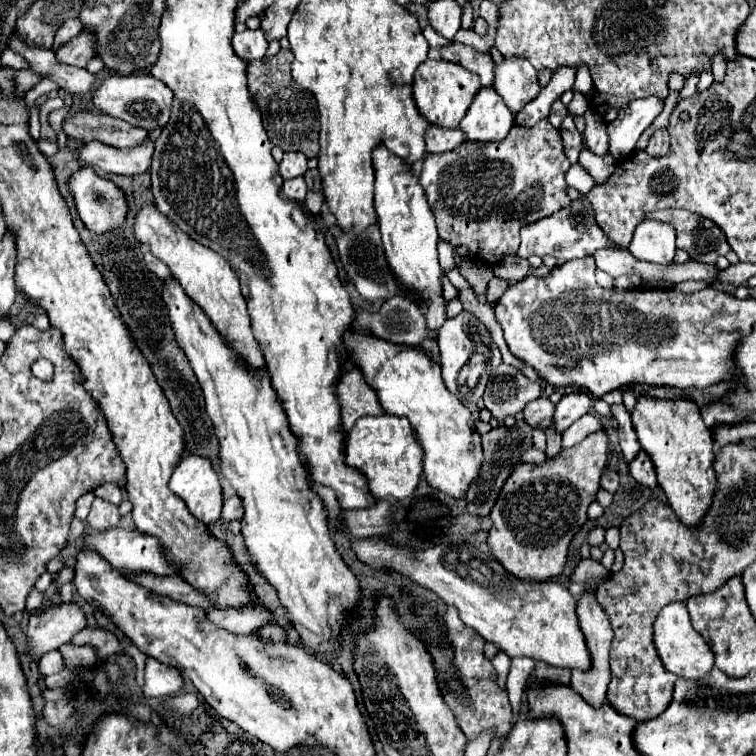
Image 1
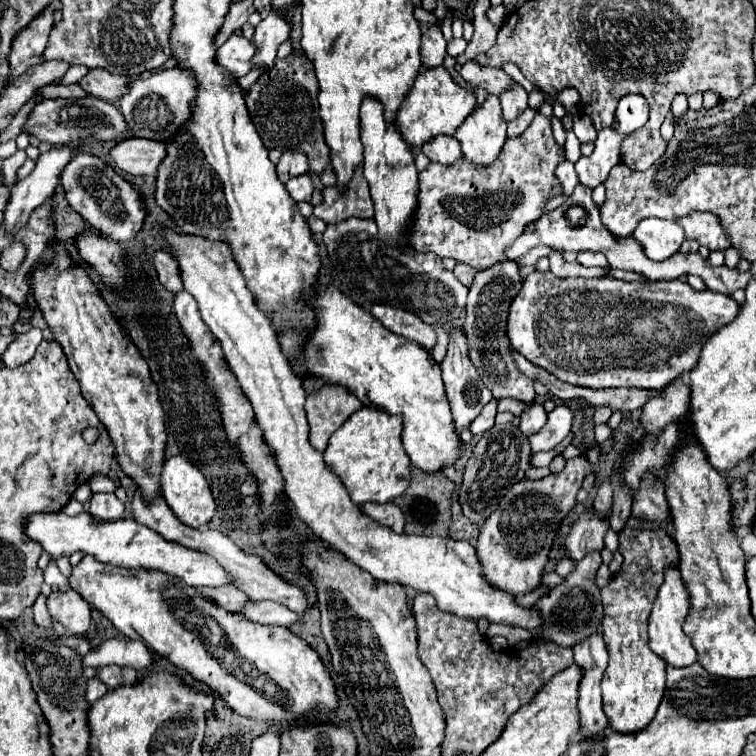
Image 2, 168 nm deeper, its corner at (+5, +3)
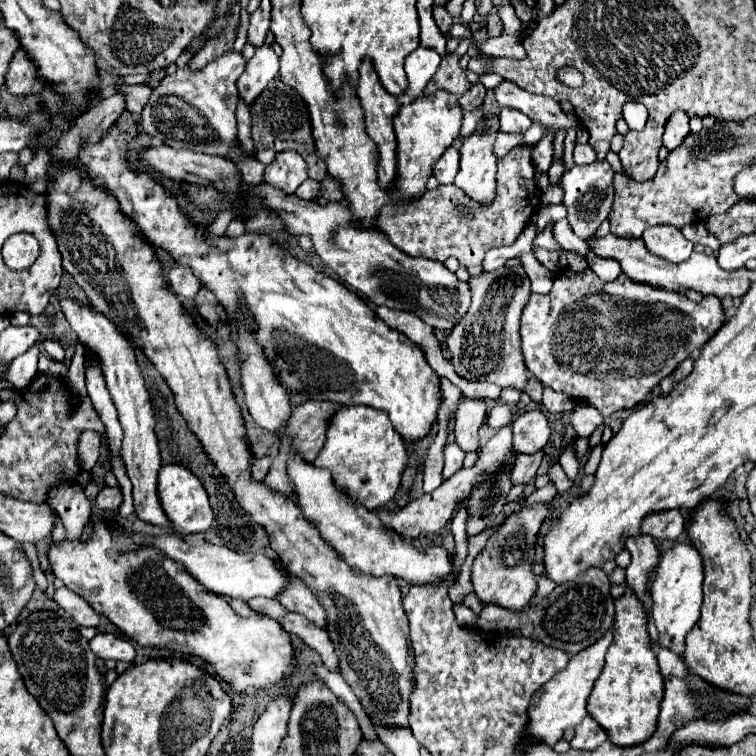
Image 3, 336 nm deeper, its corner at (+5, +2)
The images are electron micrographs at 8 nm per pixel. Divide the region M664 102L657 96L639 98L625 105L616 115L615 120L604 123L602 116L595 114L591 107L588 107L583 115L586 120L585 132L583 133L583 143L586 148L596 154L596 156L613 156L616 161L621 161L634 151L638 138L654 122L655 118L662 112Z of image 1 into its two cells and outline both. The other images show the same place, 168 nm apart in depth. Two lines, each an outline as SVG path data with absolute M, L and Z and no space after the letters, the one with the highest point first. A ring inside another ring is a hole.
M657 96L639 98L625 105L615 120L607 123L608 155L621 161L634 151L638 138L662 112L664 102Z
M588 107L583 118L586 120L585 132L583 133L584 145L596 156L607 156L609 150L607 123L604 123L602 116L595 114L591 107Z

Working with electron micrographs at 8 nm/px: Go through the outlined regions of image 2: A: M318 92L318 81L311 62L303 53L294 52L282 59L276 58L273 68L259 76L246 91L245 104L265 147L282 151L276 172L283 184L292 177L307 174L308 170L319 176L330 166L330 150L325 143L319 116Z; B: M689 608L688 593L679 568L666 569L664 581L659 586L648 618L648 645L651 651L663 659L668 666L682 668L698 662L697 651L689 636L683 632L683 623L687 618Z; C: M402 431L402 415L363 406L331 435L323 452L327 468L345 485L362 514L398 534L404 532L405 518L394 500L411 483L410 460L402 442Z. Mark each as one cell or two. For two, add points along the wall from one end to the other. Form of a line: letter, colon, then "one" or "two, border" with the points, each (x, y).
A: two, border (282, 152), (302, 152), (307, 158), (309, 169)
B: one
C: two, border (393, 501), (388, 500), (382, 503), (368, 501), (360, 506)

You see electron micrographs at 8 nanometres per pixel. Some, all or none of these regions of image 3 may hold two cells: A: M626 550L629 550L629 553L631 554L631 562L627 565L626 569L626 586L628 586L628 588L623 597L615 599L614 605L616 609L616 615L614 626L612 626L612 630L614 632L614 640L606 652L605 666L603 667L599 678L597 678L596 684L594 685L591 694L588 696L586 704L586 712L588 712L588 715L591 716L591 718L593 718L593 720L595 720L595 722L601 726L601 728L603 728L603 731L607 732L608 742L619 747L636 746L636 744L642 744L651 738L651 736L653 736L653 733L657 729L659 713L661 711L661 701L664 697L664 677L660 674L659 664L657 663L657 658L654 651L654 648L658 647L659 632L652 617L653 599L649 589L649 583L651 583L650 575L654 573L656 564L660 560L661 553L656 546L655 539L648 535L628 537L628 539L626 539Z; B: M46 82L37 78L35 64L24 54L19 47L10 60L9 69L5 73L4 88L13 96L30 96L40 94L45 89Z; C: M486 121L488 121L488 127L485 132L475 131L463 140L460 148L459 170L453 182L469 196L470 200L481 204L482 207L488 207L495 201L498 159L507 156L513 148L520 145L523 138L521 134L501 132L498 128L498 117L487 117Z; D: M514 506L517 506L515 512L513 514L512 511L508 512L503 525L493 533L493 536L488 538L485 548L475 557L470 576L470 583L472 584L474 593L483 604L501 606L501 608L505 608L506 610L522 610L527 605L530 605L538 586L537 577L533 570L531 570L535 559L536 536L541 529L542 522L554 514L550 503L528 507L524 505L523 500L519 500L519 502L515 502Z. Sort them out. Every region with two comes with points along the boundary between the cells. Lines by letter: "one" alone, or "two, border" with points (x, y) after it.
A: two, border (628, 588), (644, 608), (646, 632), (653, 648)
B: one
C: two, border (499, 130), (491, 146), (493, 153), (498, 158)
D: one

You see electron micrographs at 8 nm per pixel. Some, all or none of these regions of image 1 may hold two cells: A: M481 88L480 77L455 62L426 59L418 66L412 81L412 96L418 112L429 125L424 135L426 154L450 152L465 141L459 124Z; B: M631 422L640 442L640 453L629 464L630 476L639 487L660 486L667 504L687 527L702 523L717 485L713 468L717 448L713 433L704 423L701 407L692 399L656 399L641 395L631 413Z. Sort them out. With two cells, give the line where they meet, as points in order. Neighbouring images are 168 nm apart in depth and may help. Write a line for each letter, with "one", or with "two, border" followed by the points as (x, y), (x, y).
A: two, border (429, 125), (434, 124), (447, 128), (458, 127)
B: two, border (641, 448), (651, 459), (659, 485)

